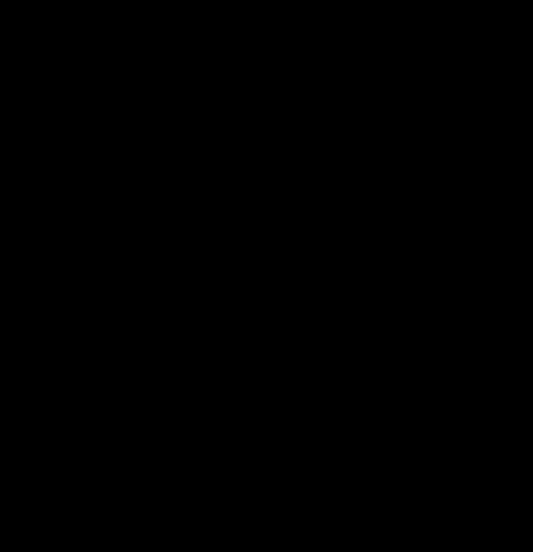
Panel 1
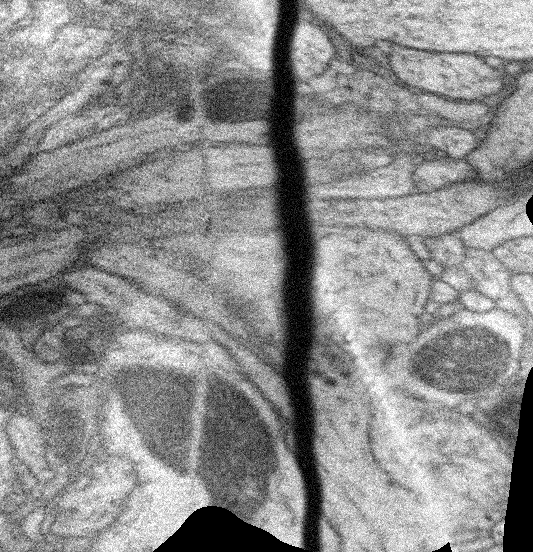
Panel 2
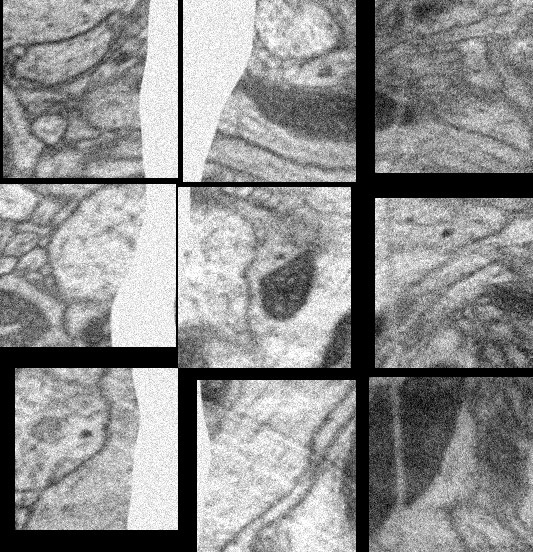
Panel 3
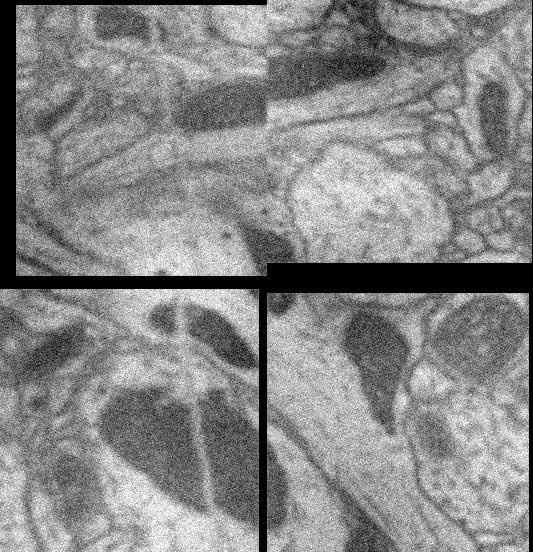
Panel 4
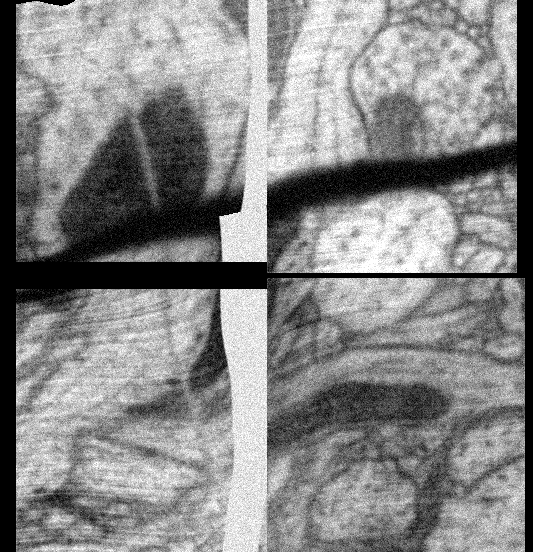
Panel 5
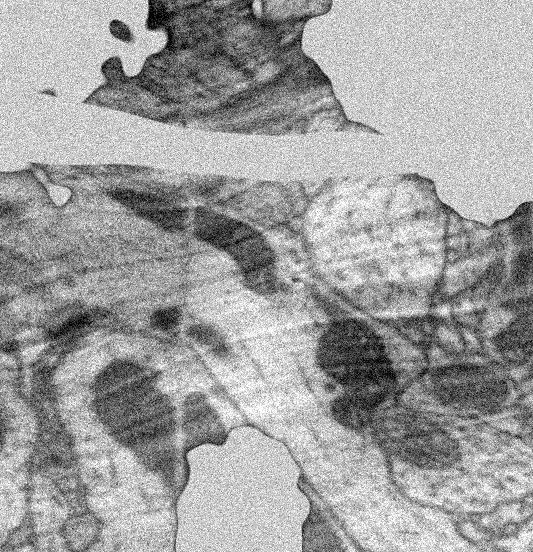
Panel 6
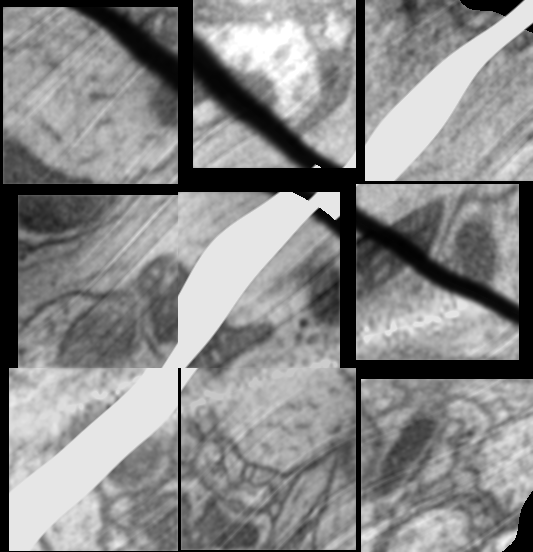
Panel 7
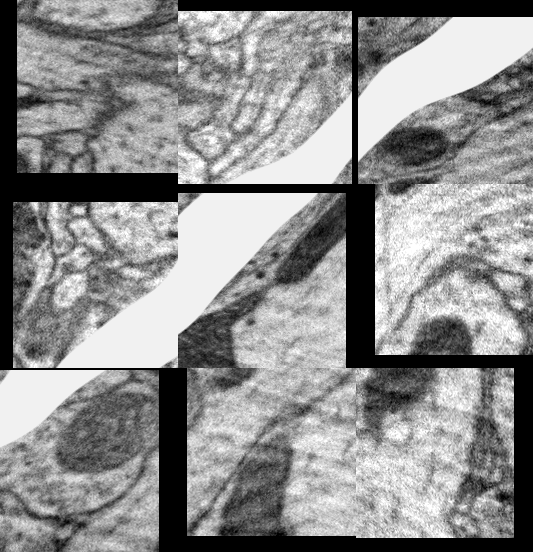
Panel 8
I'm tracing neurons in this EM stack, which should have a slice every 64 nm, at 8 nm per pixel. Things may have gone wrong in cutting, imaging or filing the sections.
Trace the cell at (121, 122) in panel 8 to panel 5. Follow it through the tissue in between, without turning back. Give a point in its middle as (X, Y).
(376, 257)

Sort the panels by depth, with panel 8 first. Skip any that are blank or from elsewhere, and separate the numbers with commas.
8, 7, 6, 5, 4, 3, 2

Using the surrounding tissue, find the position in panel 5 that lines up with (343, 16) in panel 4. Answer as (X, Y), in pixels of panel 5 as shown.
(417, 464)

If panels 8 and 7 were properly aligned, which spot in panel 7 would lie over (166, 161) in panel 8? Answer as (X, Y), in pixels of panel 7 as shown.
(305, 414)

